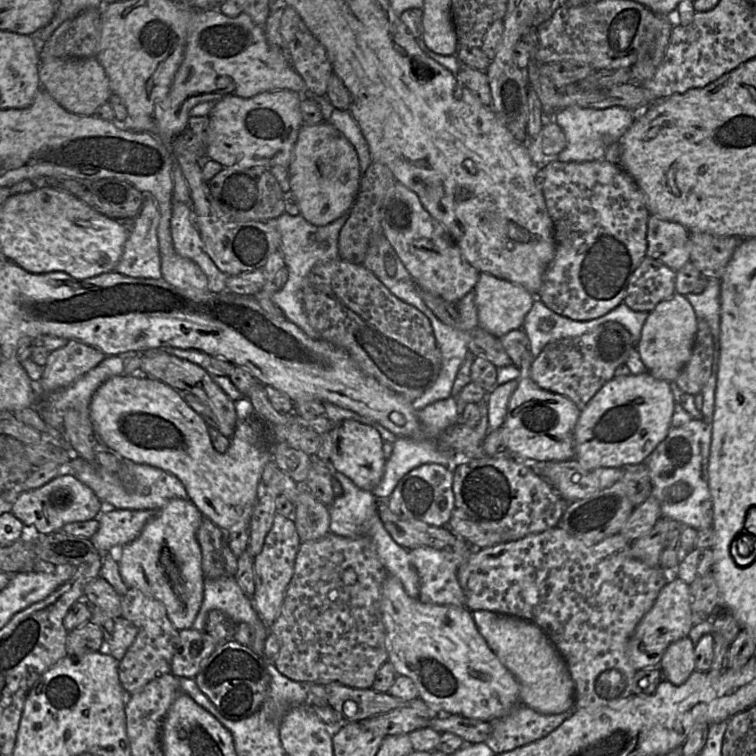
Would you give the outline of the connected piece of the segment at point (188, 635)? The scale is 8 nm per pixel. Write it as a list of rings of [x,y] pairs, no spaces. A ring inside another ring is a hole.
[[[180,630],[178,647],[171,662],[171,674],[177,678],[194,678],[201,664],[219,646],[220,643],[204,630]]]

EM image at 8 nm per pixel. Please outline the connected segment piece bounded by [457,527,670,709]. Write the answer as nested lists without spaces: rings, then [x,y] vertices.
[[[555,527],[544,532],[527,535],[513,542],[503,542],[494,546],[476,549],[459,567],[457,576],[465,596],[465,606],[469,610],[488,610],[522,618],[533,622],[547,634],[564,659],[575,684],[574,709],[606,707],[615,705],[619,702],[624,702],[626,699],[633,696],[632,684],[637,671],[631,665],[627,655],[628,641],[638,623],[652,608],[661,589],[670,580],[668,572],[662,570],[660,567],[649,566],[634,558],[630,549],[631,542],[626,540],[620,533],[607,537],[596,544],[586,545],[582,541],[569,535],[562,528]]]

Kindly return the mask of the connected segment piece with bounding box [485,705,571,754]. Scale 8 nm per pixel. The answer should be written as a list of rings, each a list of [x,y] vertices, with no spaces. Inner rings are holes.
[[[523,705],[503,717],[490,721],[491,734],[485,743],[501,754],[539,740],[568,718],[571,712],[541,714]]]

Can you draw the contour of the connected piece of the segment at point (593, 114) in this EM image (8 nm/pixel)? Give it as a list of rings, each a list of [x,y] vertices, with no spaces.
[[[570,106],[557,110],[554,114],[554,121],[562,128],[567,145],[554,161],[588,162],[603,158],[606,149],[620,141],[634,118],[635,114],[632,111],[620,106],[606,109]]]

